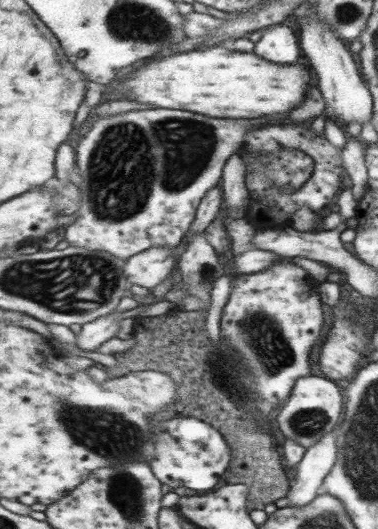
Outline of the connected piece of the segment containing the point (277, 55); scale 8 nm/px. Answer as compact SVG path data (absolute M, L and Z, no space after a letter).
M274 25L263 30L262 39L256 45L256 53L276 63L296 63L300 59L300 41L288 26Z

